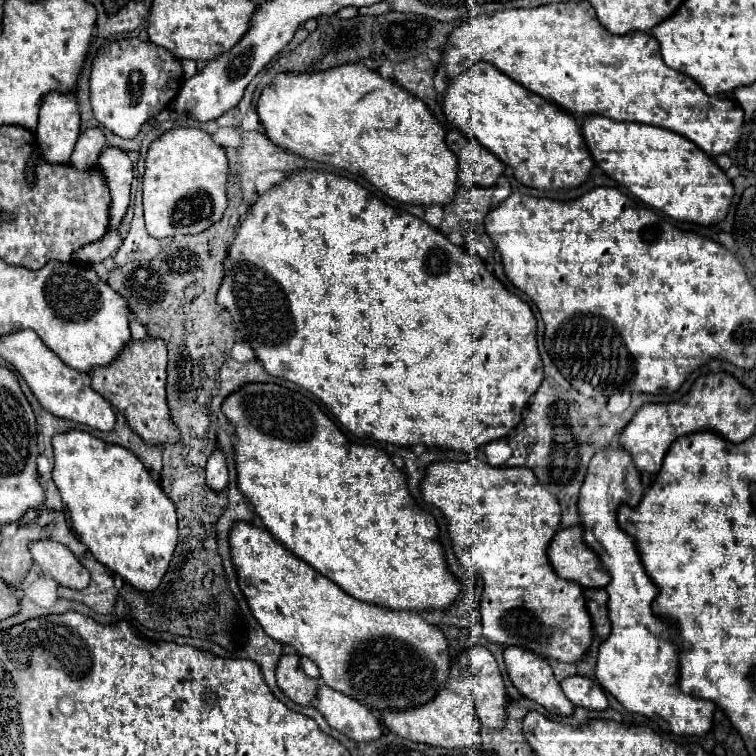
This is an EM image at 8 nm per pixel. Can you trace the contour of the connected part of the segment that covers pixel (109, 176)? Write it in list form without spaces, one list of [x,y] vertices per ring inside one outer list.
[[[105,147],[99,153],[97,169],[103,171],[103,179],[111,193],[109,203],[109,231],[119,229],[129,207],[129,191],[133,181],[133,165],[125,151],[119,147]]]

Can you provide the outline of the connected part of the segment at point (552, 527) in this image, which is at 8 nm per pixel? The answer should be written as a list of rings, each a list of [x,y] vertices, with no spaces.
[[[479,459],[461,463],[441,461],[427,467],[421,491],[429,505],[443,511],[460,566],[467,573],[481,575],[485,581],[479,606],[483,635],[493,643],[519,645],[543,659],[557,659],[563,663],[583,661],[595,637],[591,617],[585,607],[581,585],[561,579],[547,557],[547,547],[561,523],[561,507],[557,497],[539,485],[535,473],[529,467],[491,467]]]

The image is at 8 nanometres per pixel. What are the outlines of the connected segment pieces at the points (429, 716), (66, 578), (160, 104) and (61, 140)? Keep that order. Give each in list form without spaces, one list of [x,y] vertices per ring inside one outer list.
[[[441,689],[439,695],[435,695],[435,701],[431,701],[431,705],[423,705],[423,709],[411,709],[411,713],[381,713],[381,717],[389,731],[415,743],[443,749],[481,747],[481,723],[475,705],[451,689]]]
[[[35,541],[29,545],[35,563],[43,573],[49,573],[59,585],[69,589],[85,589],[91,581],[89,571],[73,557],[73,553],[55,541]]]
[[[109,41],[95,57],[91,71],[91,107],[95,119],[119,137],[135,139],[141,127],[161,113],[183,85],[183,67],[173,53],[151,41]]]
[[[49,93],[43,99],[35,137],[47,163],[69,163],[79,137],[79,111],[73,93]]]

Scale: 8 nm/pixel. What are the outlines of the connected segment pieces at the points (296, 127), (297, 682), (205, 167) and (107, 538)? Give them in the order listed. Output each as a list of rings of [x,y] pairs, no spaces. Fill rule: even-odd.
[[[341,65],[339,69],[327,69],[327,73],[275,75],[275,85],[261,91],[257,113],[275,145],[305,159],[361,175],[395,201],[429,207],[449,205],[455,197],[457,157],[445,143],[445,127],[439,125],[421,99],[365,65]]]
[[[295,653],[281,655],[277,665],[277,685],[297,705],[311,705],[319,689],[319,683],[303,673],[299,665],[299,657]]]
[[[179,127],[179,129],[173,129],[173,131],[167,131],[165,135],[161,135],[159,139],[155,139],[147,151],[147,159],[145,159],[145,175],[143,175],[143,207],[145,207],[145,225],[147,225],[147,231],[151,237],[157,237],[157,239],[165,239],[165,237],[175,237],[177,233],[183,233],[183,235],[197,235],[205,229],[209,229],[213,223],[217,223],[225,209],[227,209],[227,175],[229,175],[229,165],[227,165],[227,155],[225,155],[225,149],[219,147],[213,137],[201,129],[191,129],[191,127]]]
[[[67,431],[53,437],[55,469],[53,481],[61,491],[63,505],[69,509],[71,527],[77,539],[87,545],[93,557],[99,559],[109,571],[121,575],[139,591],[155,591],[165,577],[173,551],[177,545],[177,515],[175,505],[163,493],[161,485],[143,469],[143,463],[121,445],[109,445],[85,431]]]

